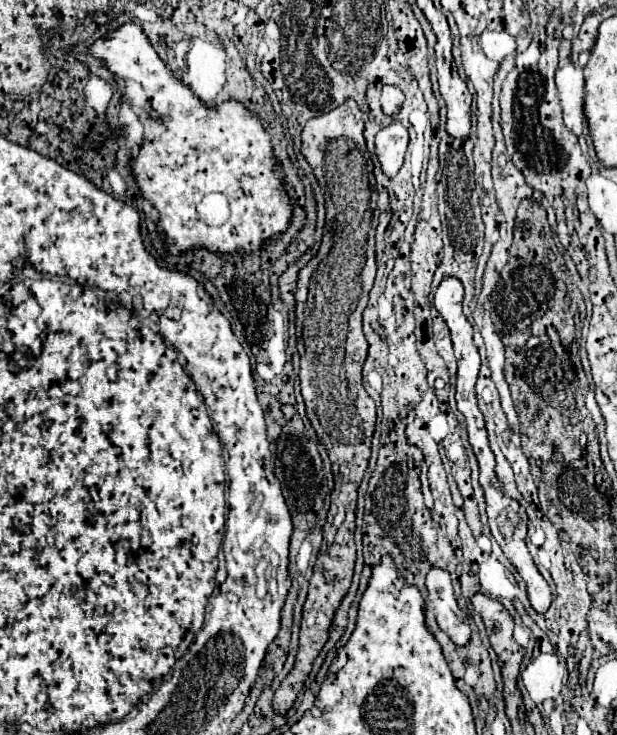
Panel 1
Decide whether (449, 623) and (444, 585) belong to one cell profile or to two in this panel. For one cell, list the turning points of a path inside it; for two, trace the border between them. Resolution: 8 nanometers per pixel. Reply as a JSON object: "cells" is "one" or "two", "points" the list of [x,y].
{"cells":"one","points":[[448,613]]}

